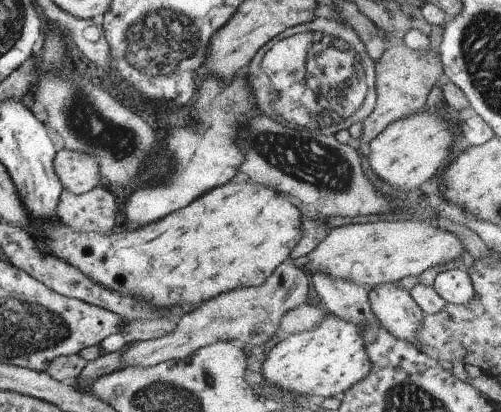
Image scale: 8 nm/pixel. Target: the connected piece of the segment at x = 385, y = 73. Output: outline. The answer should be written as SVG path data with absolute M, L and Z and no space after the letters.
M398 44L386 49L376 64L376 104L374 110L363 121L363 132L360 141L352 141L350 145L360 150L361 144L370 144L376 136L380 136L390 124L410 116L421 110L426 104L428 94L440 80L444 80L444 66L440 60L440 52L436 50L412 50L406 45Z

